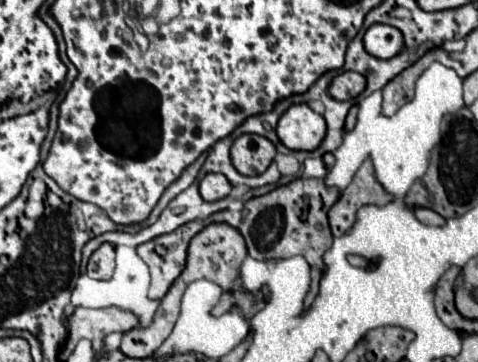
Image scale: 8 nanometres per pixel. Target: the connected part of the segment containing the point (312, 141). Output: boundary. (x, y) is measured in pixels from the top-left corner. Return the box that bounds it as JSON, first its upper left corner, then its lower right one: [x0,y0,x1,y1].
[276,103,326,151]

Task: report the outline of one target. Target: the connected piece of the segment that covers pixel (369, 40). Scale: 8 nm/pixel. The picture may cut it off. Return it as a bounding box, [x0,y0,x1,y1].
[364,23,402,59]

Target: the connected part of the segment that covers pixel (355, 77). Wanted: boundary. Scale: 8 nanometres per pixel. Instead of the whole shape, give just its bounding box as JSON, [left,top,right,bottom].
[328,71,366,101]

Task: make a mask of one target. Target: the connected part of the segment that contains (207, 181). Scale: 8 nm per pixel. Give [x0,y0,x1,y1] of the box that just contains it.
[198,173,232,201]

